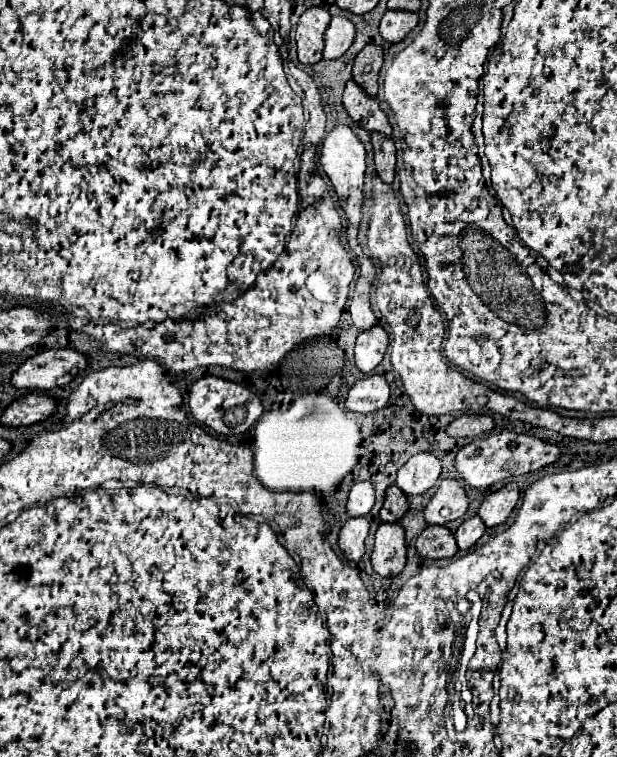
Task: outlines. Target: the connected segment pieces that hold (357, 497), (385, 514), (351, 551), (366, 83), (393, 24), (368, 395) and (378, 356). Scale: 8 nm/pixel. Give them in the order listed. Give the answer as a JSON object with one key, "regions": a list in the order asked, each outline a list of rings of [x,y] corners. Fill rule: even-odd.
{"regions":[[[[369,480],[357,482],[351,492],[349,492],[349,502],[347,502],[347,514],[349,516],[365,516],[375,504],[375,488]]],[[[391,486],[387,490],[387,496],[381,508],[381,520],[399,522],[407,510],[409,510],[409,496],[403,494],[403,490],[399,490],[397,486]]],[[[349,518],[339,534],[339,548],[341,552],[353,560],[359,562],[365,554],[365,538],[369,534],[369,522],[367,518]]],[[[367,44],[353,62],[353,80],[363,86],[369,96],[377,94],[377,78],[383,64],[383,50],[377,44]]],[[[387,10],[379,24],[379,34],[391,42],[401,42],[413,28],[417,26],[417,14],[415,12],[399,12],[399,10]]],[[[371,374],[353,384],[349,390],[349,396],[345,400],[345,406],[353,412],[375,412],[383,408],[389,402],[389,384],[383,376]]],[[[373,326],[359,334],[355,344],[355,364],[363,374],[369,374],[381,364],[389,346],[389,334],[381,326]]]]}

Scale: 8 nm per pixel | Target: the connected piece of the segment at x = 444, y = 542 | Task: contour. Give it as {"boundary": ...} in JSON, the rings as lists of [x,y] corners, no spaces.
{"boundary":[[[427,526],[417,538],[417,552],[423,558],[451,558],[459,548],[447,526]]]}

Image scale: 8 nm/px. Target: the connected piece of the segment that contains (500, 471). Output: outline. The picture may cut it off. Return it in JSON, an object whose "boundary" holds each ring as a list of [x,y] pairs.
{"boundary":[[[499,432],[489,438],[473,440],[471,444],[463,446],[455,458],[455,468],[459,476],[473,488],[489,488],[495,482],[501,482],[505,478],[521,476],[533,470],[539,470],[543,466],[555,464],[559,460],[559,446],[543,442],[533,436],[515,434],[515,432]]]}

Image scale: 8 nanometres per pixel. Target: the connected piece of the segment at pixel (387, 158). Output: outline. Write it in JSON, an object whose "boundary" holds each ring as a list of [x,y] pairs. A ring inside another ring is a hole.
{"boundary":[[[371,134],[371,144],[375,152],[375,170],[377,176],[385,182],[391,184],[395,176],[395,144],[391,138],[383,134]]]}

